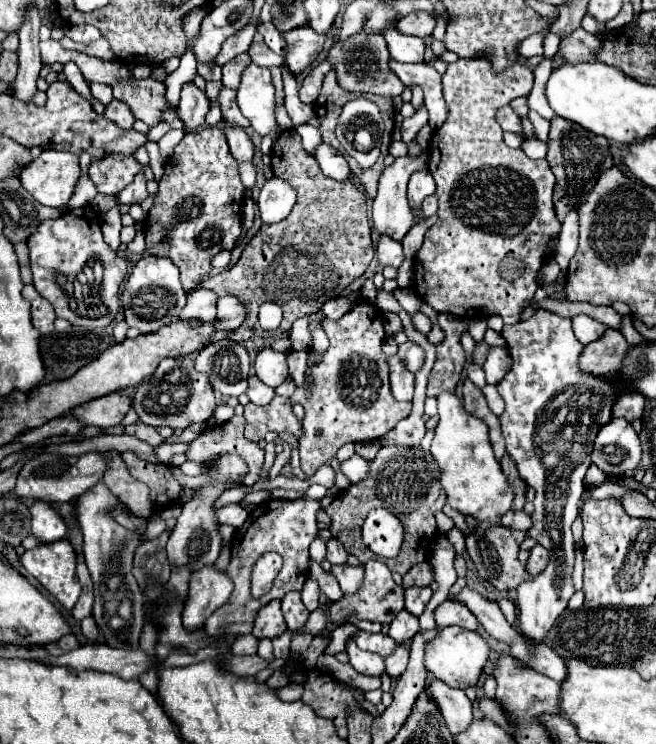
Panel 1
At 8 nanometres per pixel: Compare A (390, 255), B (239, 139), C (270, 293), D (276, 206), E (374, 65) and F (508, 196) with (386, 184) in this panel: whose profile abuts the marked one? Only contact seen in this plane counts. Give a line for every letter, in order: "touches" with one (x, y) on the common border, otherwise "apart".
A: touches (391, 237)
B: apart
C: touches (369, 212)
D: apart
E: apart
F: touches (428, 159)

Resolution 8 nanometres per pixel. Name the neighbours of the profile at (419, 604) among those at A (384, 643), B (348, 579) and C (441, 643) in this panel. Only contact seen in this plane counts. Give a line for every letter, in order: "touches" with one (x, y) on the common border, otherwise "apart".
A: apart
B: apart
C: apart

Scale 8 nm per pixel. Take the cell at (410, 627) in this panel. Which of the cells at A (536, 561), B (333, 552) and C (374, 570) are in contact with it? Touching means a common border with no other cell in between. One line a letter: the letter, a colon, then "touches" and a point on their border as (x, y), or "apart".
A: apart
B: apart
C: touches (395, 614)

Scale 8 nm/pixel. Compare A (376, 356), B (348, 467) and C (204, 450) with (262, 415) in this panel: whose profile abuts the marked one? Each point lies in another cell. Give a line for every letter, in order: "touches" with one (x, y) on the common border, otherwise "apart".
A: touches (302, 431)
B: apart
C: touches (244, 433)

